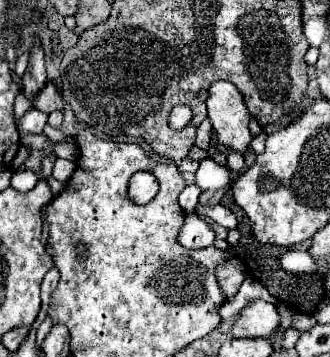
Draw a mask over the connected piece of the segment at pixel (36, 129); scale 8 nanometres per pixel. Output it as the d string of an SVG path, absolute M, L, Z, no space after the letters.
M30 108L30 110L24 114L24 118L22 118L22 122L20 122L20 128L22 128L24 132L41 134L46 124L48 124L48 114L44 114L44 112L36 110L36 108Z

